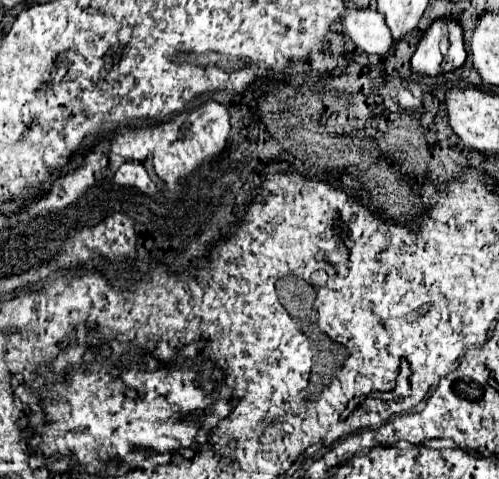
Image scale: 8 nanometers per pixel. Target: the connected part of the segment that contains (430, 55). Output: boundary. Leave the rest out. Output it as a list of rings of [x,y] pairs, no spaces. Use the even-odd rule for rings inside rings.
[[[437,18],[431,22],[431,26],[425,30],[423,38],[417,44],[417,50],[411,58],[413,72],[423,72],[429,76],[435,76],[439,72],[451,72],[455,68],[461,68],[465,64],[465,46],[463,46],[463,28],[455,18]]]

